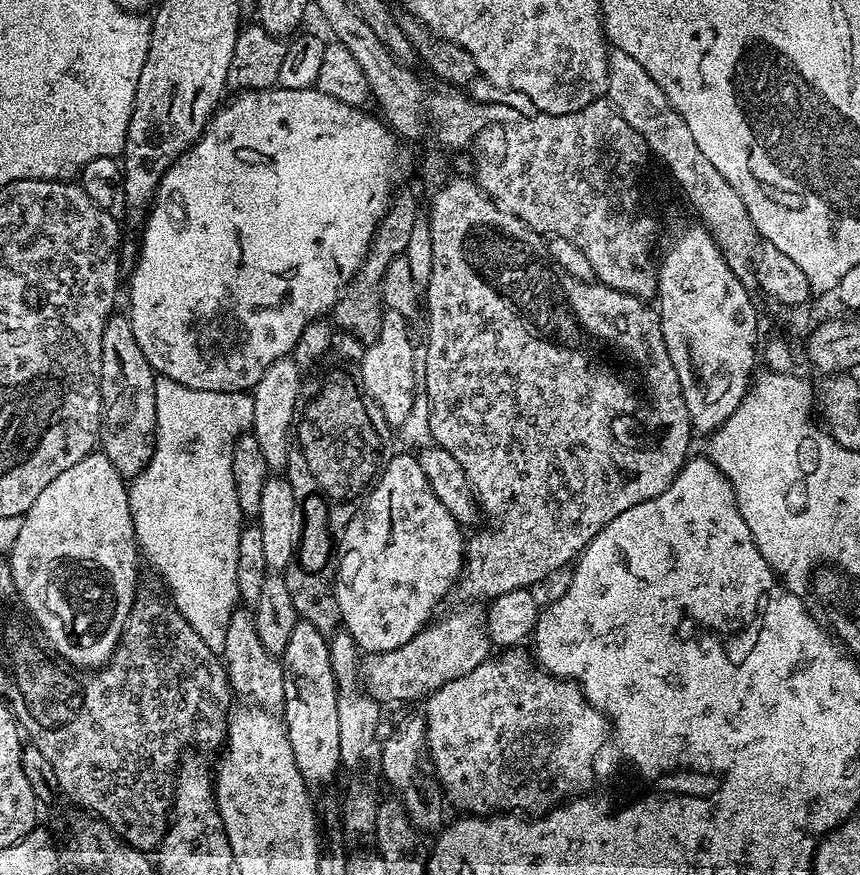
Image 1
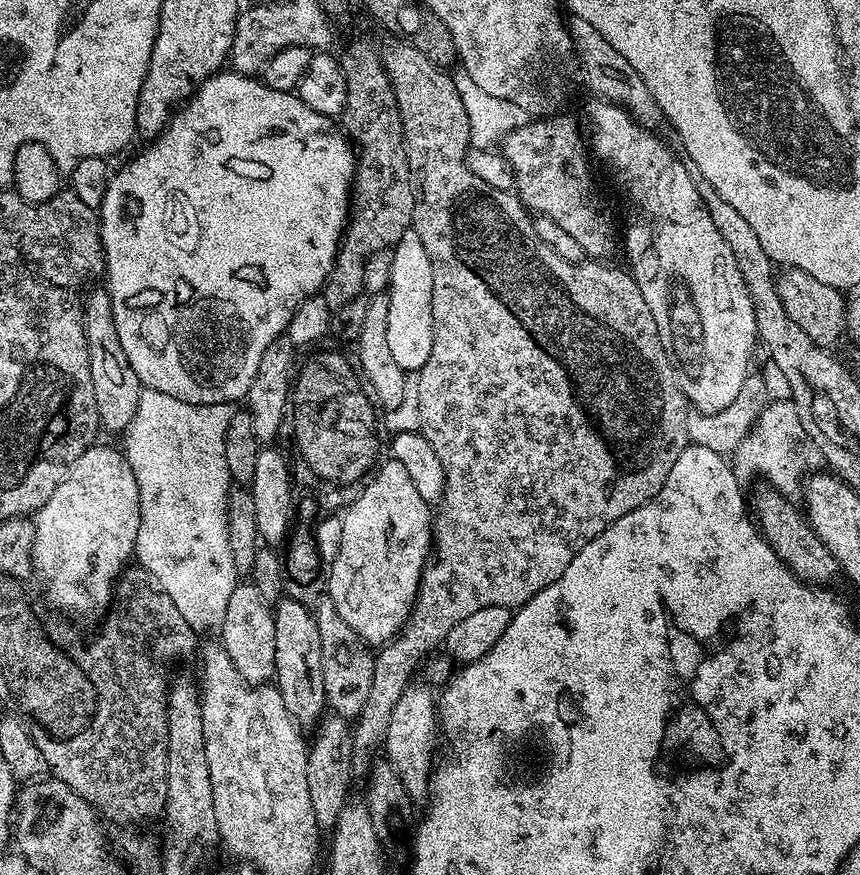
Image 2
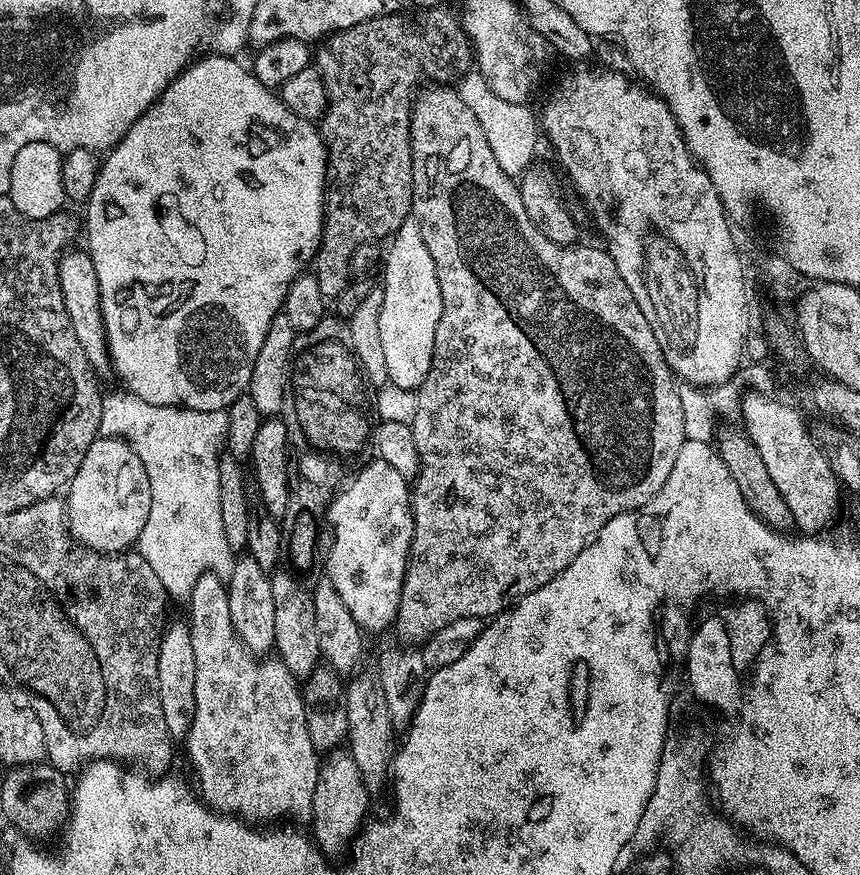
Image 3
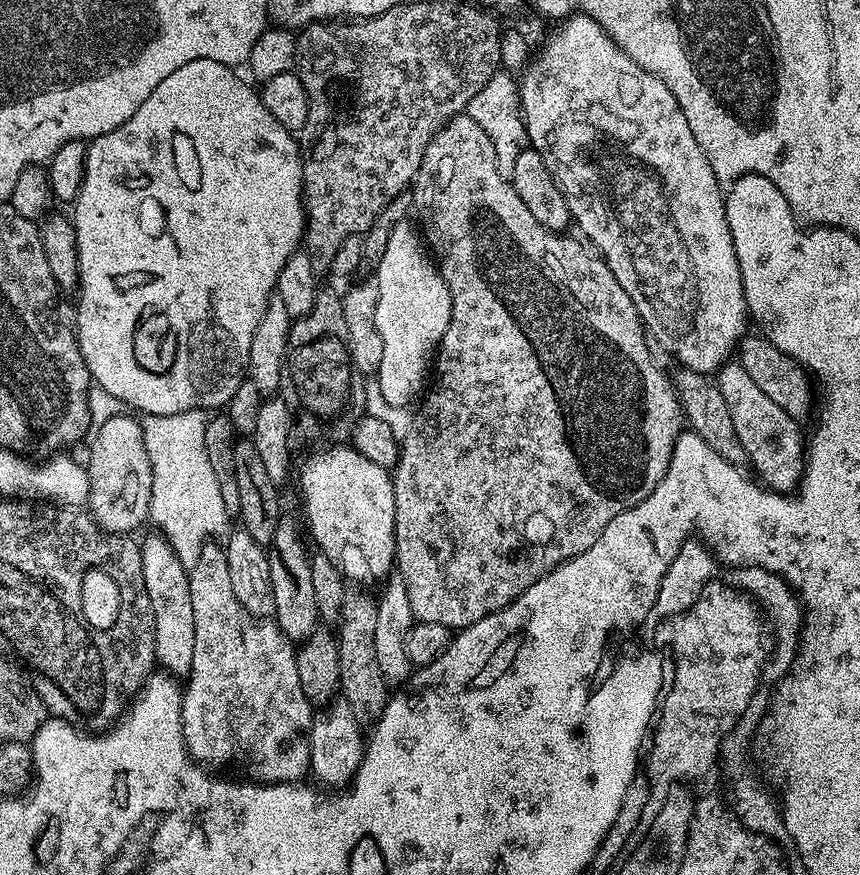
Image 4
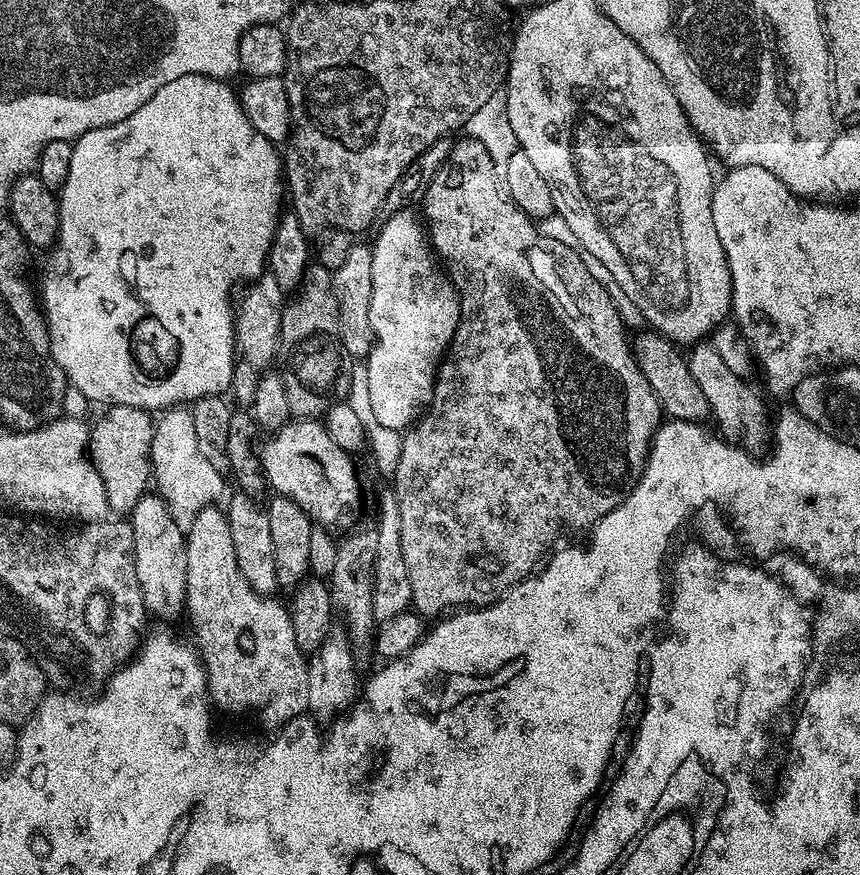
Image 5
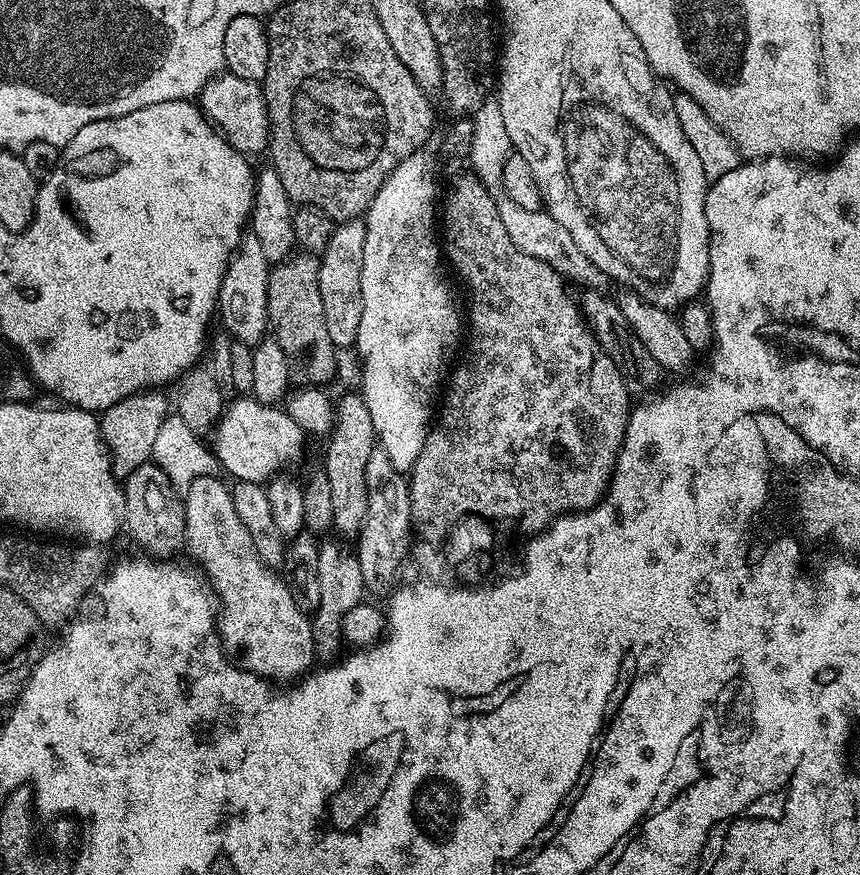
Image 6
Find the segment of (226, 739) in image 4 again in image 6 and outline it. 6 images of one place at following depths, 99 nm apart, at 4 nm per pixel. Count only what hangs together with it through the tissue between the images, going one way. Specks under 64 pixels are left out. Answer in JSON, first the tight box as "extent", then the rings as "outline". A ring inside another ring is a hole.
{"extent":[182,475,317,682],"outline":[[[219,475],[194,478],[182,499],[186,552],[197,560],[218,601],[218,631],[224,655],[269,682],[295,681],[317,659],[312,621],[294,602],[287,579],[258,558],[246,526],[234,511],[232,489],[220,479]]]}

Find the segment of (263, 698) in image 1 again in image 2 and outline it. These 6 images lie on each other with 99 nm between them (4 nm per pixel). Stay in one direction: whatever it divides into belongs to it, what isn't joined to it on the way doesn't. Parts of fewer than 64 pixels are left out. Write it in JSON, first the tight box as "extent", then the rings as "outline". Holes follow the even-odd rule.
{"extent":[218,582,276,684],"outline":[[[237,582],[234,594],[230,594],[230,606],[226,606],[226,618],[218,629],[219,643],[223,644],[234,670],[242,674],[248,684],[267,684],[276,675],[274,666],[274,618],[273,605],[264,600],[258,586],[253,582]]]}

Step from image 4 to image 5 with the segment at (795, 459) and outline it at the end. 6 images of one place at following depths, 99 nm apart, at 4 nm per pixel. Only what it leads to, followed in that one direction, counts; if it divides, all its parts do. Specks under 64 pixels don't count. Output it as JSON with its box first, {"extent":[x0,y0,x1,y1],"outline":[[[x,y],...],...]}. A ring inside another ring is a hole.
{"extent":[686,343,770,453],"outline":[[[697,343],[687,353],[686,359],[690,374],[694,374],[694,382],[698,382],[702,394],[706,394],[710,416],[713,421],[716,419],[715,427],[719,435],[729,442],[735,442],[746,452],[763,453],[770,440],[770,420],[768,424],[764,404],[760,401],[759,394],[747,384],[749,381],[743,376],[734,374],[734,370],[730,370],[730,366],[722,362],[722,357],[712,348],[711,343]]]}

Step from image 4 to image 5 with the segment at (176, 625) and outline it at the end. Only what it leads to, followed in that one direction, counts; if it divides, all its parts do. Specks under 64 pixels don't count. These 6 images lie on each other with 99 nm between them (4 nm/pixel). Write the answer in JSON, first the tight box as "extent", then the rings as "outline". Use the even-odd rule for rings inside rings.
{"extent":[130,494,186,620],"outline":[[[145,494],[130,514],[134,530],[136,573],[142,590],[144,607],[149,613],[172,620],[185,611],[186,605],[186,539],[185,529],[174,522],[168,503],[159,494]]]}

